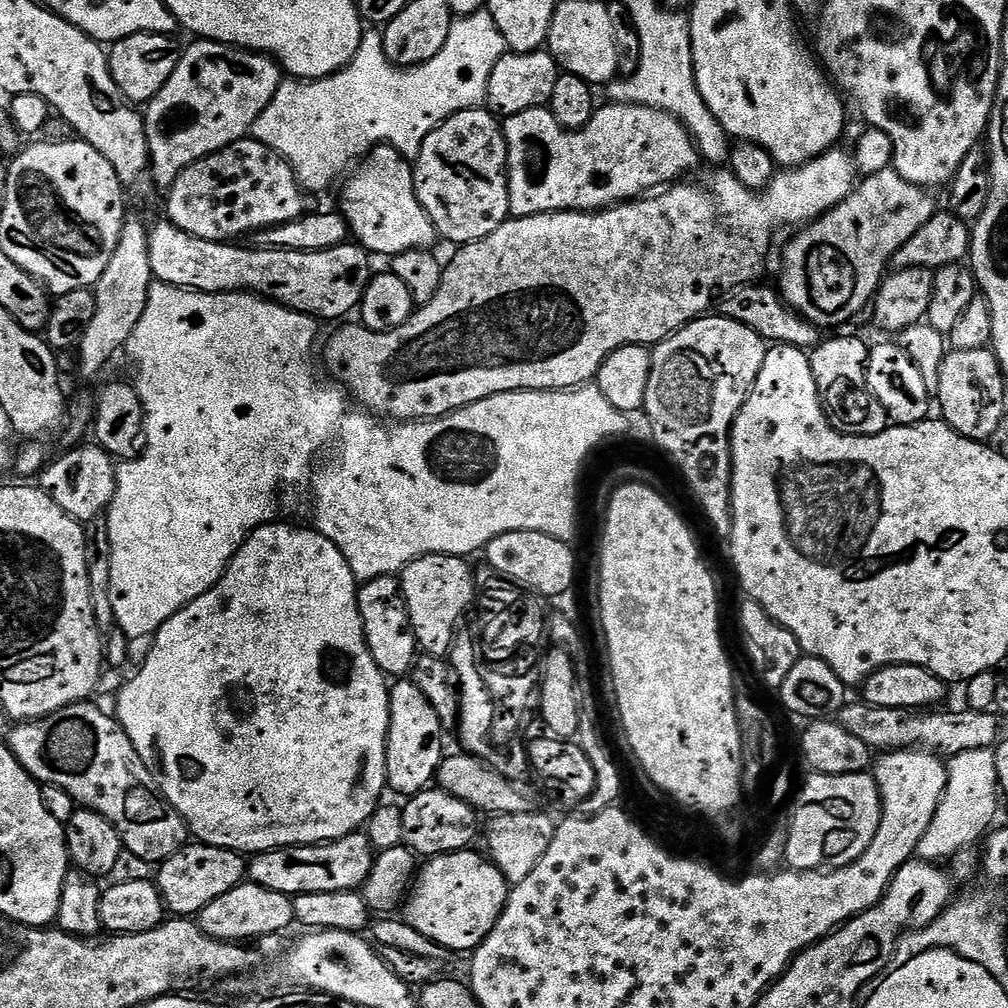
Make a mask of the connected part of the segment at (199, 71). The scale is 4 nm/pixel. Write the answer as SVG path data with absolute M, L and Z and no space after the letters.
M197 39L183 49L180 61L170 74L166 86L158 90L154 99L146 105L144 133L148 139L148 158L150 176L157 180L164 190L171 188L182 170L202 158L231 148L234 142L245 139L251 133L254 122L274 98L278 86L282 83L282 68L271 56L263 52L247 52L245 48L233 48L231 44L219 44L213 40Z

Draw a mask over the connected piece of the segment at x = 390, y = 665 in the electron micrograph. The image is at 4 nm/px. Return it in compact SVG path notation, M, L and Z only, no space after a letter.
M390 575L363 581L359 585L356 597L358 610L362 614L366 642L374 662L384 671L385 677L407 677L416 662L418 645L416 632L410 626L410 614L404 604L399 579L395 575Z

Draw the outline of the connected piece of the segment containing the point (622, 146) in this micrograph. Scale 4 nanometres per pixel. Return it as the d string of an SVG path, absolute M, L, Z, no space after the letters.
M608 102L605 108L604 105L597 107L590 120L575 130L562 127L547 107L531 108L522 114L509 116L502 127L504 141L508 143L508 210L513 217L537 216L539 212L594 212L610 208L687 177L684 175L702 160L682 121L660 108L641 104Z

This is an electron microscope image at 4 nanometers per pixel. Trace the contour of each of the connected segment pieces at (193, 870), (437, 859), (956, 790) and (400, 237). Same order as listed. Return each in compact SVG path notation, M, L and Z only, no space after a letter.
M192 842L179 848L171 858L159 865L158 887L164 898L165 909L173 917L192 918L210 906L214 898L222 898L222 894L245 883L247 876L248 864L241 853L229 848Z
M473 850L463 852L448 852L445 856L434 856L427 861L428 864L419 869L416 883L413 884L408 899L402 909L402 918L418 934L426 934L435 944L441 944L449 953L471 953L494 930L498 918L502 914L504 904L508 900L510 885L500 873L500 869L492 863L491 859L479 856Z
M993 749L966 750L966 754L951 757L946 767L948 781L944 797L940 799L940 805L934 814L934 822L930 822L930 830L922 834L922 842L918 842L916 851L919 859L929 862L951 861L959 852L972 846L968 844L979 845L989 829L997 823L995 820L998 785Z
M388 144L376 145L351 169L343 184L338 211L348 223L355 243L373 257L391 258L415 248L428 250L438 240L434 222L426 214L422 202L418 202L413 165L398 149Z

